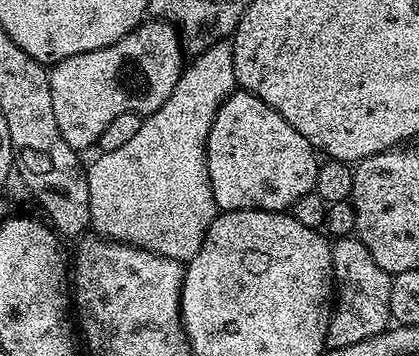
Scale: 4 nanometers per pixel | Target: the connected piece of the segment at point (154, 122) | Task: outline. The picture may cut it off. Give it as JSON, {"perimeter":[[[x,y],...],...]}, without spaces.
{"perimeter":[[[231,42],[210,45],[195,58],[180,75],[174,93],[170,93],[153,115],[143,120],[138,133],[113,152],[97,154],[97,159],[86,167],[90,185],[90,227],[97,236],[114,243],[131,243],[156,255],[181,261],[192,259],[198,249],[202,249],[202,241],[218,214],[208,172],[208,134],[218,109],[237,90]]]}

